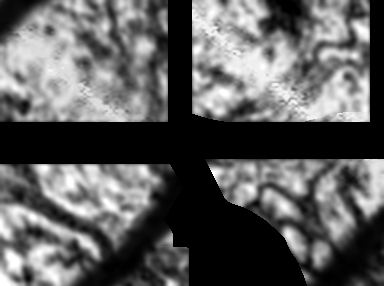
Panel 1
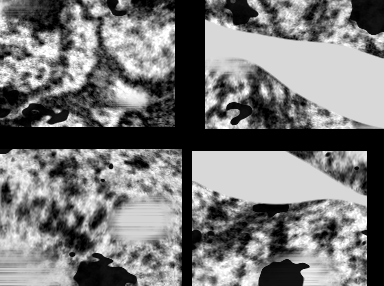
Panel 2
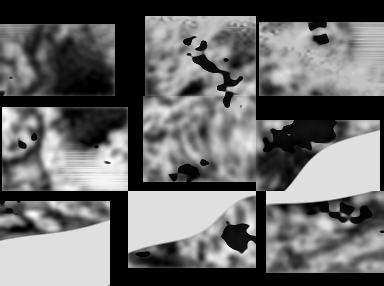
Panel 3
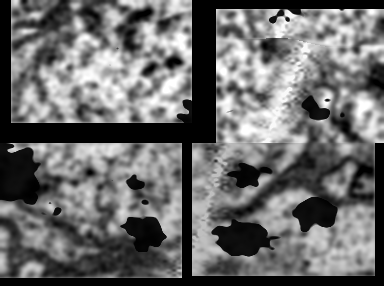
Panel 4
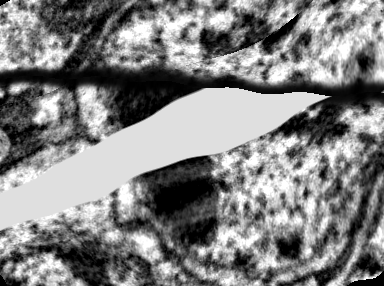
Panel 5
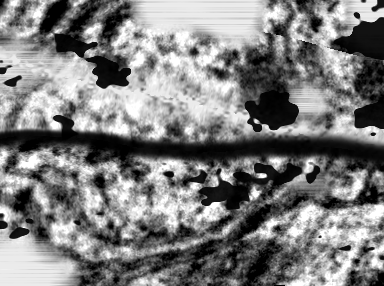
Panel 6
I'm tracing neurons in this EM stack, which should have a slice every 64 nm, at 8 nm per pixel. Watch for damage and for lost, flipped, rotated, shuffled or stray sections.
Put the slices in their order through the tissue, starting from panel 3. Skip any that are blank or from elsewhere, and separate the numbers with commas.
3, 5, 6, 2, 4, 1

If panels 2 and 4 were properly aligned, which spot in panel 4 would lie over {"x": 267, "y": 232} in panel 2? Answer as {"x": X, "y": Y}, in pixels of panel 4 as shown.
{"x": 80, "y": 12}

